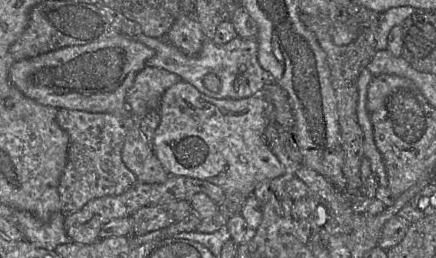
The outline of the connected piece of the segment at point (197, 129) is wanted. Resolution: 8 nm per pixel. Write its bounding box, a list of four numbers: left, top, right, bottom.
[152,80,284,197]

